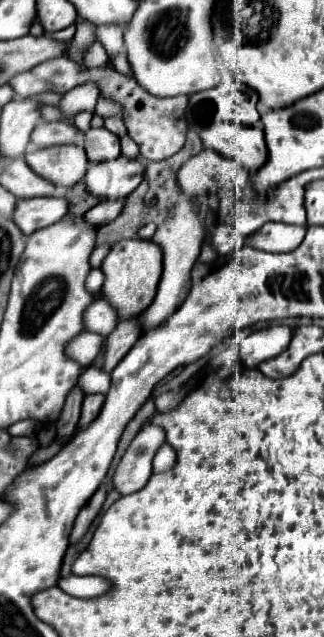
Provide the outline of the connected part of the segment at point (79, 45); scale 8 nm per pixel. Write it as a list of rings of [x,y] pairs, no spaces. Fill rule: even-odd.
[[[82,19],[80,23],[76,23],[76,35],[74,35],[72,41],[74,41],[74,43],[72,43],[72,55],[70,55],[70,57],[72,57],[76,63],[82,65],[80,53],[82,53],[90,43],[96,41],[96,25]]]

